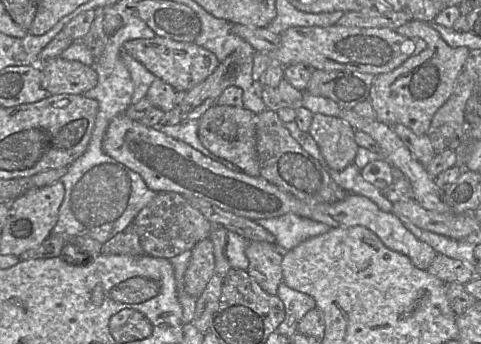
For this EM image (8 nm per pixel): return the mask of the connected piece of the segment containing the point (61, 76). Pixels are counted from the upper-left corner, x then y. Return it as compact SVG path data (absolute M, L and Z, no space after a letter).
M61 56L39 62L42 71L41 86L51 95L83 95L98 83L98 75L92 66Z

